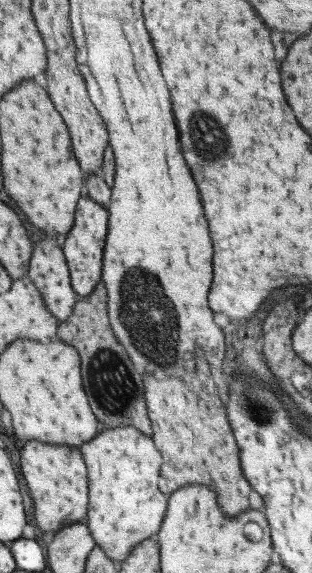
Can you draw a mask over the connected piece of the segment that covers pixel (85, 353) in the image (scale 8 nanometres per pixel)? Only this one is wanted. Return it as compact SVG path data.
M101 280L87 296L78 297L71 315L58 322L56 335L59 340L75 348L79 356L83 392L97 421L105 427L133 426L145 435L151 435L149 419L145 415L141 375L109 326L106 291Z

